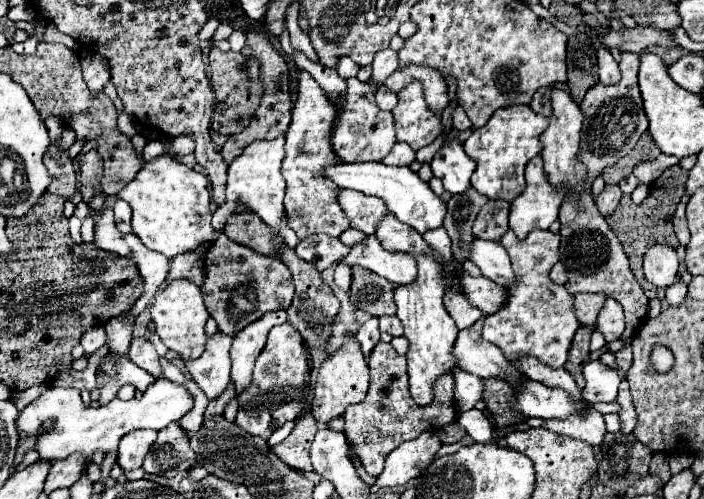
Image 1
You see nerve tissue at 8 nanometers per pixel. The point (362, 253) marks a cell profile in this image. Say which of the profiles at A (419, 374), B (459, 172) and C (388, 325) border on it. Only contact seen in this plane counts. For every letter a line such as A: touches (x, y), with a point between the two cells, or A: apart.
A: touches (415, 278)
B: apart
C: apart

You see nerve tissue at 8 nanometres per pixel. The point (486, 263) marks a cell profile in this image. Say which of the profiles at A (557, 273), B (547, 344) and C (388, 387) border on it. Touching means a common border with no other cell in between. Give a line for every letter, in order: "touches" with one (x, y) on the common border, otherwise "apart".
A: apart
B: touches (510, 263)
C: apart

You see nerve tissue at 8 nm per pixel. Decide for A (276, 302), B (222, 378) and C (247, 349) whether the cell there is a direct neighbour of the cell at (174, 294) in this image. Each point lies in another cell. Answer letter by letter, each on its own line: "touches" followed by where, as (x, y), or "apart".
A: touches (203, 302)
B: touches (201, 354)
C: apart

